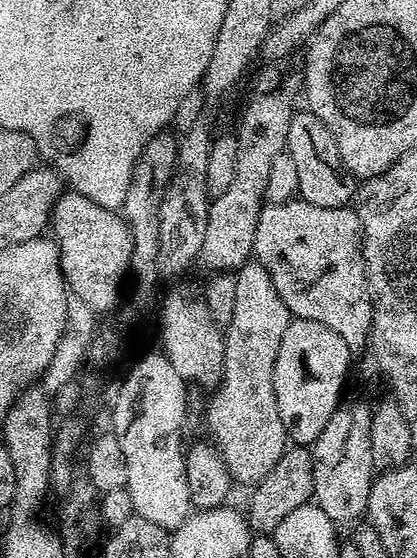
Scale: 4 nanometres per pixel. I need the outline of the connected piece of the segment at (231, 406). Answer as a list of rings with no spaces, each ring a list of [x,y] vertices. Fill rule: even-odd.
[[[245,262],[235,271],[235,276],[234,316],[228,321],[224,335],[224,367],[220,385],[211,391],[212,399],[208,402],[207,437],[237,483],[255,484],[267,476],[274,464],[278,464],[289,441],[282,416],[278,416],[278,400],[274,392],[274,360],[278,356],[278,344],[282,344],[282,336],[286,336],[286,328],[294,316],[286,308],[282,296],[278,296],[270,274],[262,268],[260,262]]]

